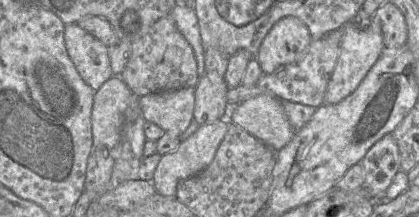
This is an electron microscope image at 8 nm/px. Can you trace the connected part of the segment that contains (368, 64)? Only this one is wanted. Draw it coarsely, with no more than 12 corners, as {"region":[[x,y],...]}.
{"region":[[351,22],[323,104],[350,95],[384,48],[380,24],[366,30]]}

